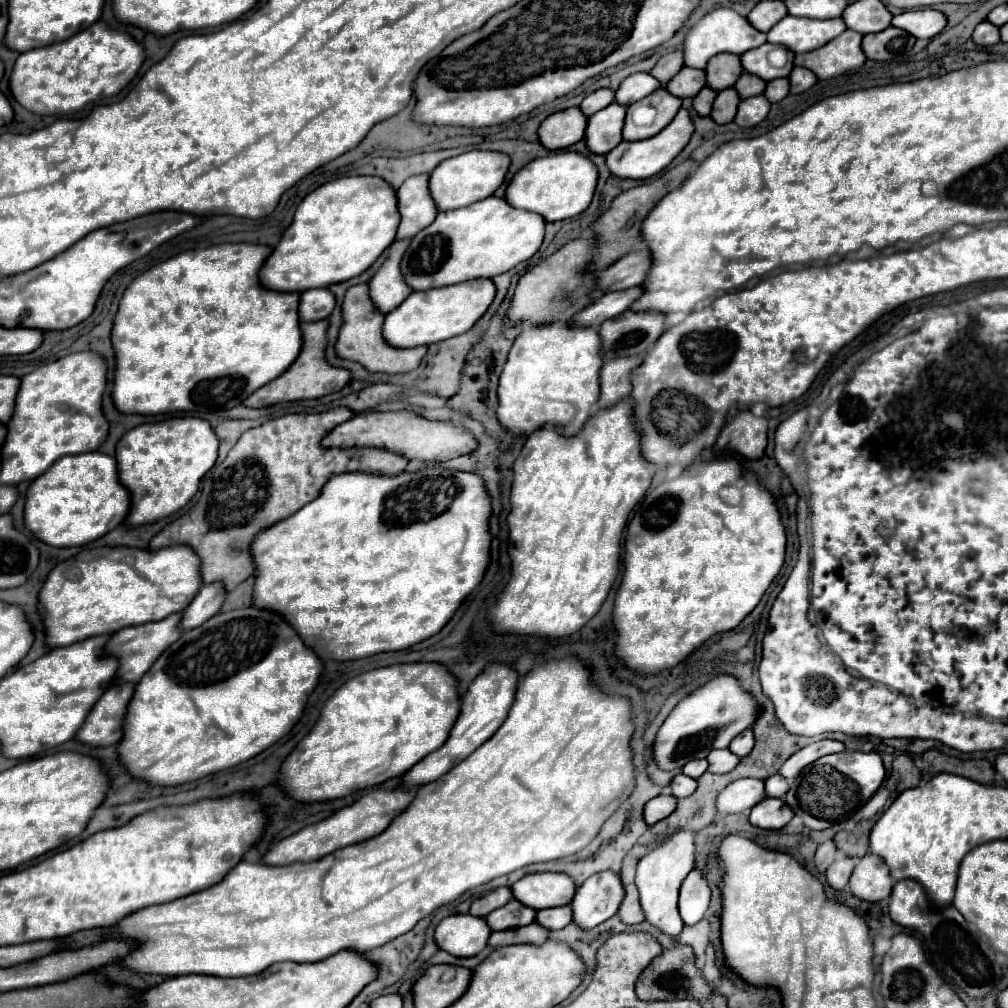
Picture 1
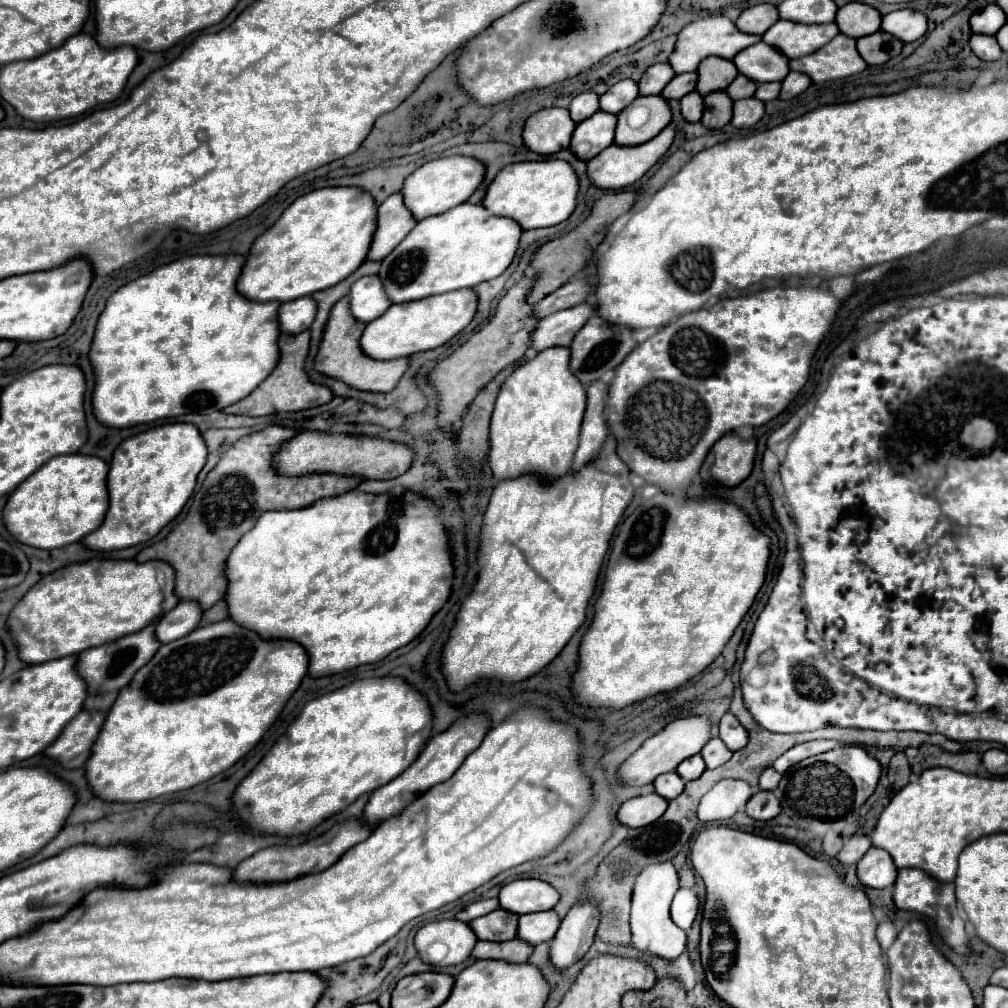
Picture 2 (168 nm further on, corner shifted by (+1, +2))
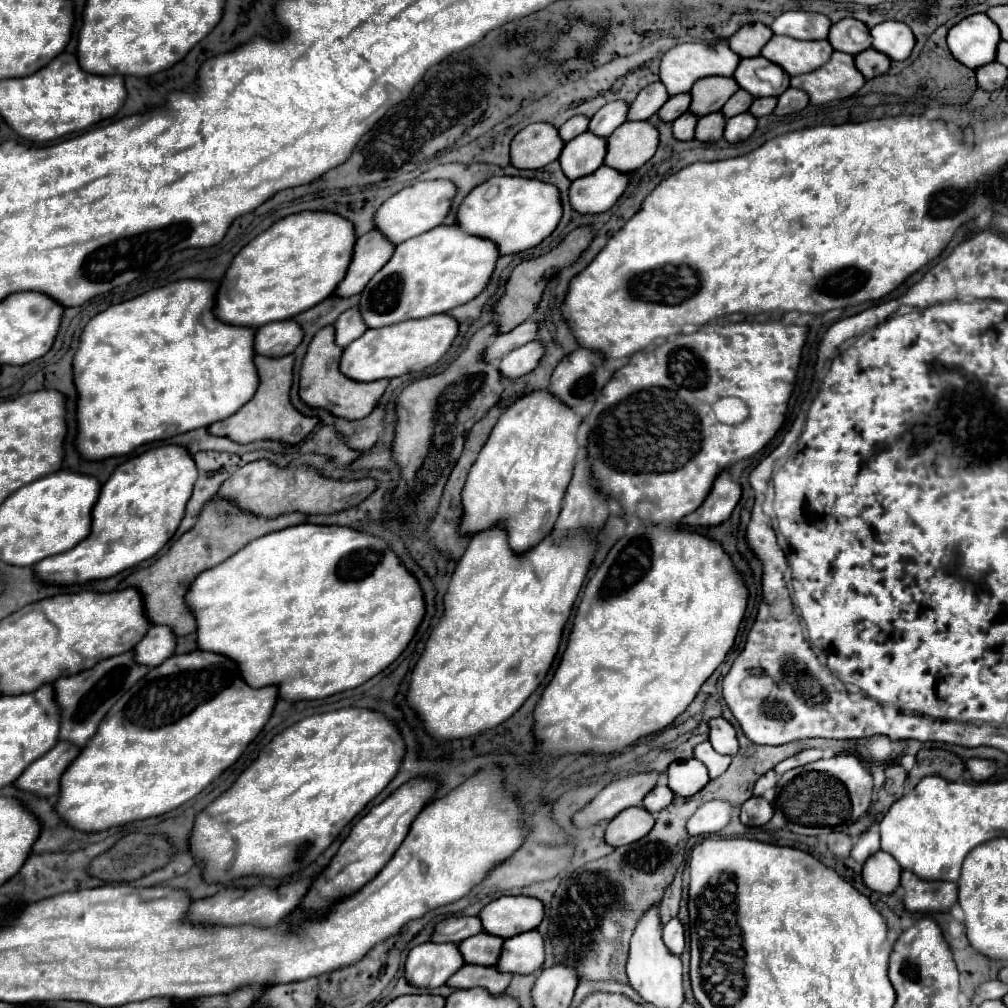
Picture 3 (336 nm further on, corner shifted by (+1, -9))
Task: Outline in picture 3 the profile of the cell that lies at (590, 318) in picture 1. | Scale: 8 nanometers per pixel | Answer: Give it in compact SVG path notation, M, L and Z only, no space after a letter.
M541 340L527 342L521 348L513 350L511 354L507 354L499 362L499 370L507 378L519 378L519 376L531 372L539 364L543 354L545 354L545 344Z

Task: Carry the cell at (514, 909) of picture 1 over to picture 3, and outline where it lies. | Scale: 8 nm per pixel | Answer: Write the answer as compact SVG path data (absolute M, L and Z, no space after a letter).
M481 932L481 934L475 934L467 940L463 940L459 944L459 950L461 950L467 964L493 966L501 958L503 938L495 936L495 934L489 934L489 932Z

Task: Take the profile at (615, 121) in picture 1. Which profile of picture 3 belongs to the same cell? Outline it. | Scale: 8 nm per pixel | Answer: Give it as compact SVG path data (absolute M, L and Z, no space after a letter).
M585 132L567 142L559 158L565 176L569 180L577 180L581 176L593 174L605 160L605 146L607 140L593 132Z

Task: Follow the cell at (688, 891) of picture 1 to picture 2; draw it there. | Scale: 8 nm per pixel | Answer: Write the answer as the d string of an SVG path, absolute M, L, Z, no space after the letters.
M679 889L671 903L671 919L673 923L687 931L697 917L697 895L691 889Z

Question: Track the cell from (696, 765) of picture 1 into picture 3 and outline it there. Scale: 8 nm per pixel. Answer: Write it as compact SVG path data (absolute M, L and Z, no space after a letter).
M695 758L673 762L667 768L667 778L669 778L669 788L677 796L693 796L709 782L707 768Z

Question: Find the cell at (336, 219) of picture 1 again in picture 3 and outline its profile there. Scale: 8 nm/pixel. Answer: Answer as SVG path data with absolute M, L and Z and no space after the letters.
M305 210L281 218L235 256L221 280L215 314L227 324L251 328L295 318L337 290L349 270L355 242L355 226L335 212Z

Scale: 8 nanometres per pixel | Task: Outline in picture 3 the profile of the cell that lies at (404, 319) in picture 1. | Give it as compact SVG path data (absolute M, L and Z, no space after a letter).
M437 314L421 320L405 320L385 328L369 328L361 338L343 350L341 372L353 380L371 382L381 378L397 378L409 372L421 372L435 364L451 348L459 334L459 322L449 314Z

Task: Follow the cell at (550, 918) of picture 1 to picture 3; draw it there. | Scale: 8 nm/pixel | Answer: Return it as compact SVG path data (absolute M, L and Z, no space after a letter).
M539 930L521 932L505 940L497 968L511 974L539 972L545 962L545 938Z

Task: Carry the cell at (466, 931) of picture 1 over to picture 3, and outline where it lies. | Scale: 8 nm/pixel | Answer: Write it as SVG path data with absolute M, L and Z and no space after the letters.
M423 942L415 946L405 962L405 978L417 988L443 986L465 964L453 942Z

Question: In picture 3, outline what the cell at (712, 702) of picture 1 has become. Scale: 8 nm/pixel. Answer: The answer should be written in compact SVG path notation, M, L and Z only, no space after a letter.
M639 772L613 780L573 816L573 822L577 826L609 822L625 808L641 806L643 798L657 786L659 780L663 780L663 776L665 772Z

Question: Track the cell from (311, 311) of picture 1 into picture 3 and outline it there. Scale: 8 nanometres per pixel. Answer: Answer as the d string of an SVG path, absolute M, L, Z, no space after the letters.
M295 320L269 322L257 328L255 334L255 352L263 356L287 356L293 354L295 348L303 340L303 328Z

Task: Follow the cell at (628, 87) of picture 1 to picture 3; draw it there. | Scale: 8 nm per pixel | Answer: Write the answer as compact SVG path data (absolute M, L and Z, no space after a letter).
M613 100L609 104L605 104L589 122L589 132L597 134L597 136L611 136L625 120L627 120L627 112L629 112L629 104L623 100Z

